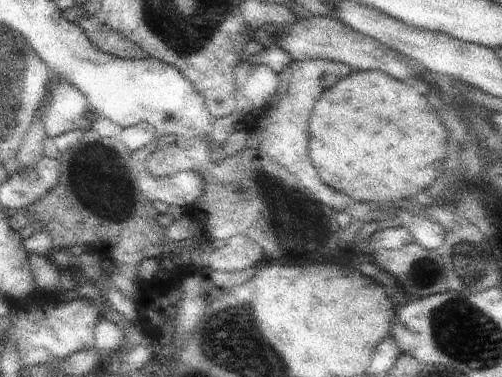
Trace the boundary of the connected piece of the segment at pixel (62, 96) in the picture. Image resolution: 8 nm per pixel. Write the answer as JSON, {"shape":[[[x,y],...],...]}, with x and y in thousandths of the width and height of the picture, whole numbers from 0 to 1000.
{"shape":[[[104,188],[100,207],[106,210],[106,244],[86,305],[94,358],[108,369],[137,347],[175,347],[187,310],[167,249]]]}

